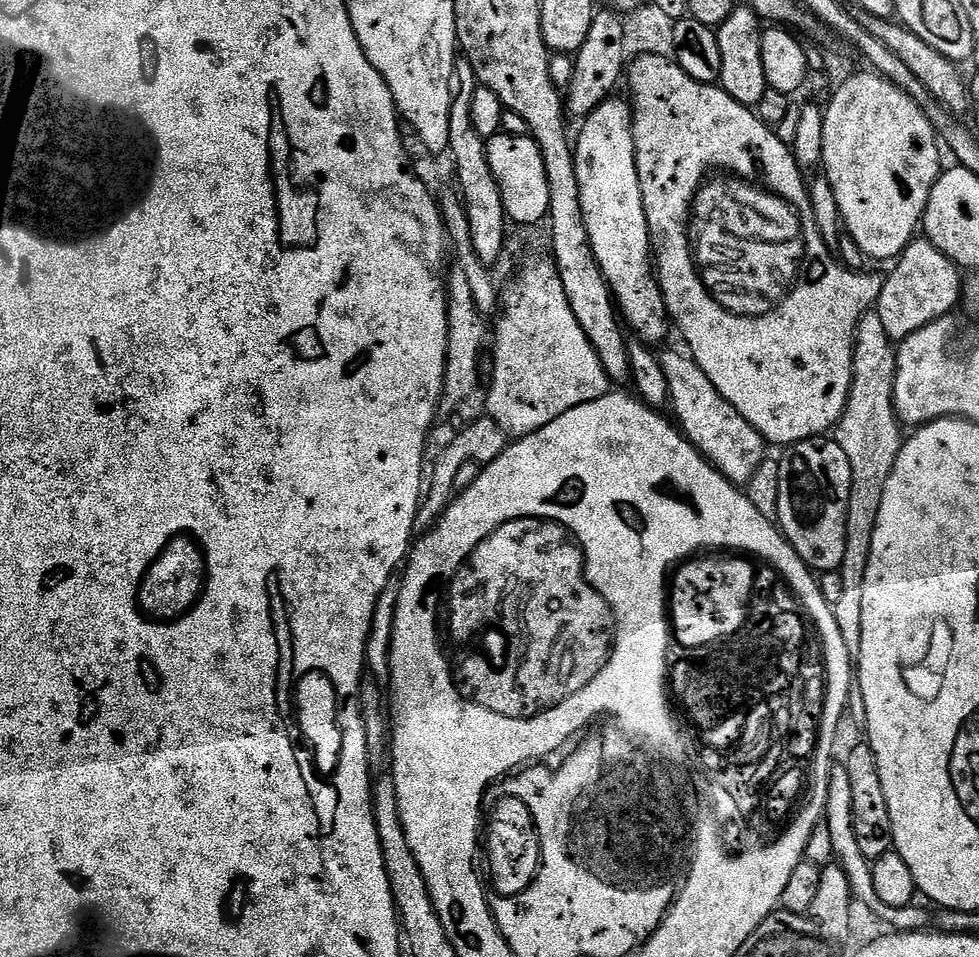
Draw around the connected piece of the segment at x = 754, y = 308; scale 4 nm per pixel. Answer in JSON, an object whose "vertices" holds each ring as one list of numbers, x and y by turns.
{"vertices":[[726,234,716,236,716,244,720,244,720,248,700,252,700,264,704,264,704,276,708,276,712,292,716,292,728,308,736,308,736,312,764,312,764,308,786,289,784,284,788,284,796,266,796,256,800,256,800,240,792,242,792,246,768,246,738,242]]}

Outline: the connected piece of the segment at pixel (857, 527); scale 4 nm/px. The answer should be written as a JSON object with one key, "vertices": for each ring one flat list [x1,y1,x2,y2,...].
{"vertices":[[868,311,866,315,860,320,860,327,856,330,856,349,852,355,852,385,850,386,850,394,846,402,846,410,842,414,840,423,834,429,834,439,842,446,842,450,846,454,846,458,850,462,851,474,851,488,850,488,850,502,847,503,847,526,846,526,846,549,843,555,843,562,840,563,838,569,840,577,842,578,842,598,838,598,835,604,836,618,838,620,838,630,842,630,842,639,845,642,845,648,849,650,859,649,860,639,862,638,862,586,865,582,866,566,869,565,870,546,873,545,874,526,878,522,878,509,882,506,882,490,886,490,886,478,890,478,890,470,894,470,894,462,900,453,900,445,902,443,902,425,900,419,896,416,896,407,892,401,894,394,894,378,896,377,896,348,894,341,886,334,886,330,882,330,882,318,878,318,875,311]]}

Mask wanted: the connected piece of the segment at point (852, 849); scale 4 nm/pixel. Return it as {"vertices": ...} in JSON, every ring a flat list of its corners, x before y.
{"vertices":[[836,762,830,770,830,784,827,787,826,806,824,807,823,822,830,828,831,841,833,843,833,854,835,863,840,865,840,869,846,874,850,882,852,899,857,905,865,904,874,915,880,920,885,920,889,924,889,929,897,932,922,932,929,927,928,912,924,908,909,906,907,908,895,908,886,906,882,898,878,898,878,890,874,890,874,878,871,867,866,866,864,855,858,847,858,837,854,835,854,814,850,801,854,798,854,793,850,790,850,774,843,763]]}

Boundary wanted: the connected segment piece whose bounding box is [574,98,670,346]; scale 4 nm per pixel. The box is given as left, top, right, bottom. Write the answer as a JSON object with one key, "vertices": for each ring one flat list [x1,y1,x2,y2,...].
{"vertices":[[609,98,599,104,589,116,583,117,580,137,574,140,576,157,576,177,582,200,582,218,586,218,586,234,594,250,594,258,604,275,604,281,612,291,613,301,627,325,646,345,655,346,670,328,668,308,664,304,664,295,660,293,660,282,654,271,654,253,652,239,648,237,648,219,642,202,642,190,638,182,636,169,636,151,632,133,632,110,627,99]]}

